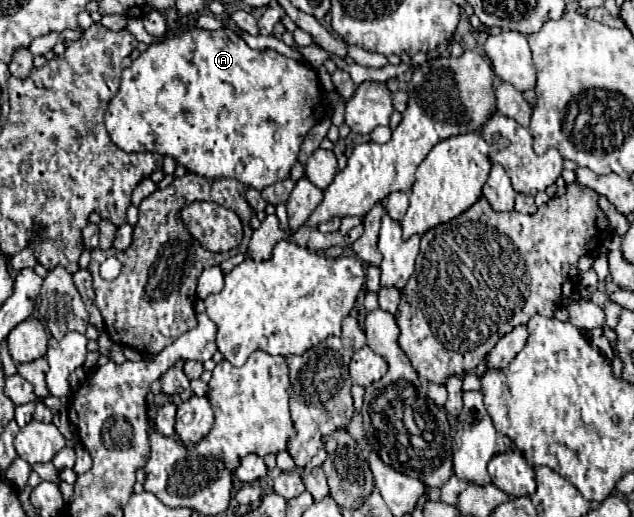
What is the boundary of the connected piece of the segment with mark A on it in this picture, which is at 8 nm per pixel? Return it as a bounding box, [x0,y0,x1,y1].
[105,28,327,190]

